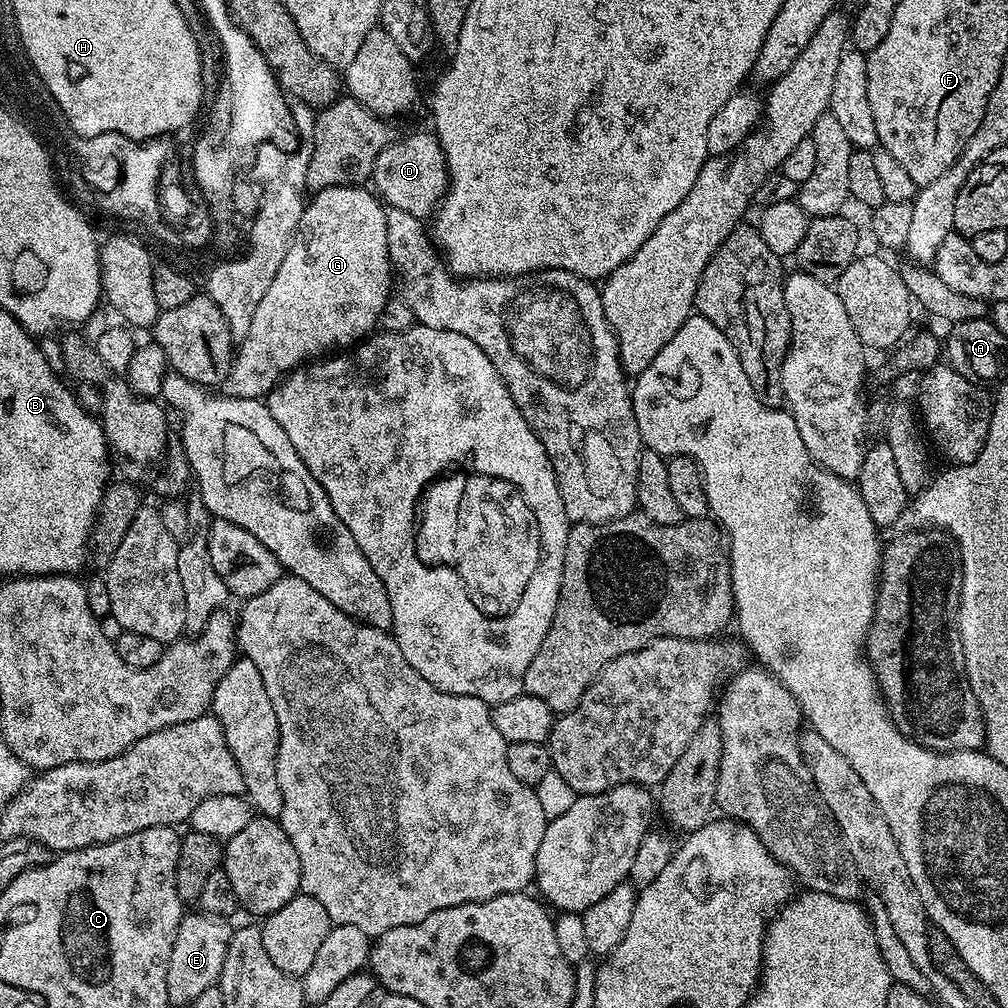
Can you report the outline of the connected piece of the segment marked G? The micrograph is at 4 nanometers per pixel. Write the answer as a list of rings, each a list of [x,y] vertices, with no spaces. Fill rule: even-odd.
[[[350,184],[338,186],[337,188],[322,188],[313,195],[316,196],[313,200],[311,197],[307,201],[304,213],[300,219],[300,225],[296,227],[295,237],[286,250],[286,258],[282,258],[282,264],[278,266],[278,274],[274,274],[274,282],[270,282],[270,286],[266,286],[266,294],[262,294],[260,299],[255,301],[254,306],[256,306],[256,309],[253,310],[252,317],[248,320],[248,329],[244,332],[244,341],[241,344],[239,341],[238,351],[232,357],[232,369],[227,378],[224,379],[222,385],[223,395],[250,398],[251,400],[267,397],[268,393],[293,368],[301,367],[305,362],[315,361],[317,358],[331,353],[333,349],[347,349],[349,346],[365,339],[379,325],[382,306],[386,306],[390,295],[388,287],[391,286],[392,280],[394,284],[394,273],[391,264],[388,262],[388,247],[386,246],[386,208],[371,191],[368,193],[366,189],[367,187],[364,186],[353,186]]]

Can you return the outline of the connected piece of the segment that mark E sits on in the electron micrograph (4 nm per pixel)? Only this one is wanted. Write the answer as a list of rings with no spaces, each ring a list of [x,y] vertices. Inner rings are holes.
[[[192,910],[185,915],[178,926],[178,934],[174,938],[174,950],[170,950],[170,966],[166,970],[166,994],[168,995],[169,1005],[176,1006],[176,1004],[184,1004],[184,1006],[190,1006],[194,1002],[194,998],[198,998],[198,994],[202,994],[202,990],[210,990],[210,986],[214,986],[218,983],[220,975],[222,974],[222,962],[226,962],[226,950],[228,949],[228,943],[232,937],[234,931],[233,925],[228,925],[229,921],[223,916],[213,916],[203,910]]]

